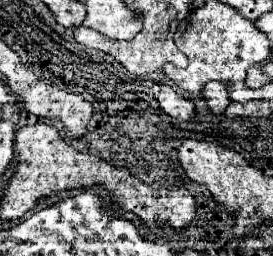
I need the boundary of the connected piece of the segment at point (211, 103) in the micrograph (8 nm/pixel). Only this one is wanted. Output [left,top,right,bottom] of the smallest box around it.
[202,82,232,116]

